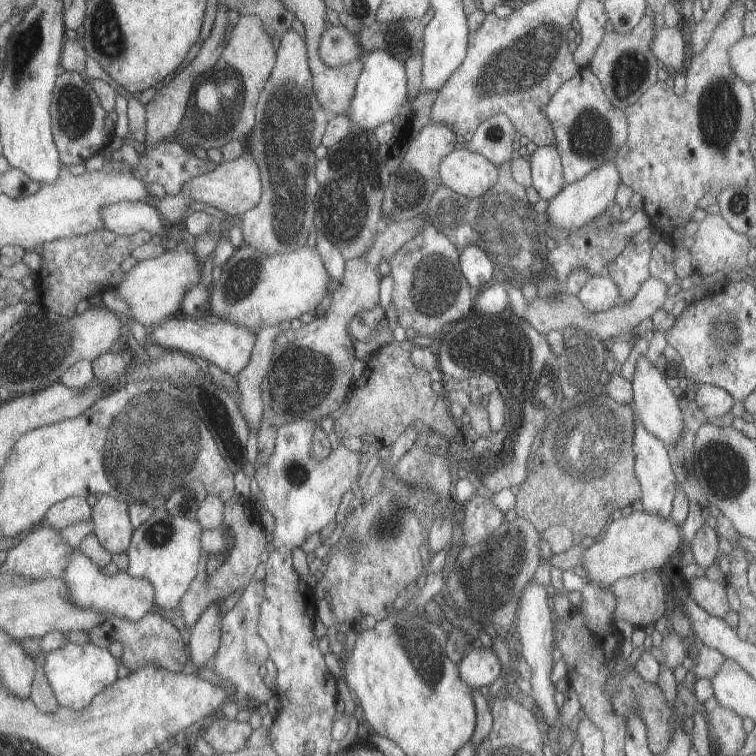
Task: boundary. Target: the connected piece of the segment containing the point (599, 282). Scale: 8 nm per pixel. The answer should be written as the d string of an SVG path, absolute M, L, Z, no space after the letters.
M607 274L589 278L577 296L579 296L581 304L585 306L585 310L591 310L593 314L611 310L613 306L617 306L621 302L619 288L613 282L613 278L609 278Z

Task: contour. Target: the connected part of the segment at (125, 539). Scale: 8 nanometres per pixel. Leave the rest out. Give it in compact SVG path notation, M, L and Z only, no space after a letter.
M101 496L95 504L95 534L113 554L129 552L135 540L131 504L115 496Z

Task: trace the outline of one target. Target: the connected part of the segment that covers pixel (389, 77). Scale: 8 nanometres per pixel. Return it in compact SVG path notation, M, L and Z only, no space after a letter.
M375 50L365 56L363 72L359 74L357 80L357 90L351 102L351 120L355 122L357 130L375 130L379 124L395 122L399 116L401 106L409 98L409 88L407 88L407 68L401 58L395 58L387 50Z

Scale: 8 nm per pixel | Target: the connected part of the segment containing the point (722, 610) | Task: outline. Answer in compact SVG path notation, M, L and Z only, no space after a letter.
M705 576L693 578L689 582L689 598L719 620L723 620L725 614L733 610L733 604L729 602L729 594L725 586L719 582L711 582Z

